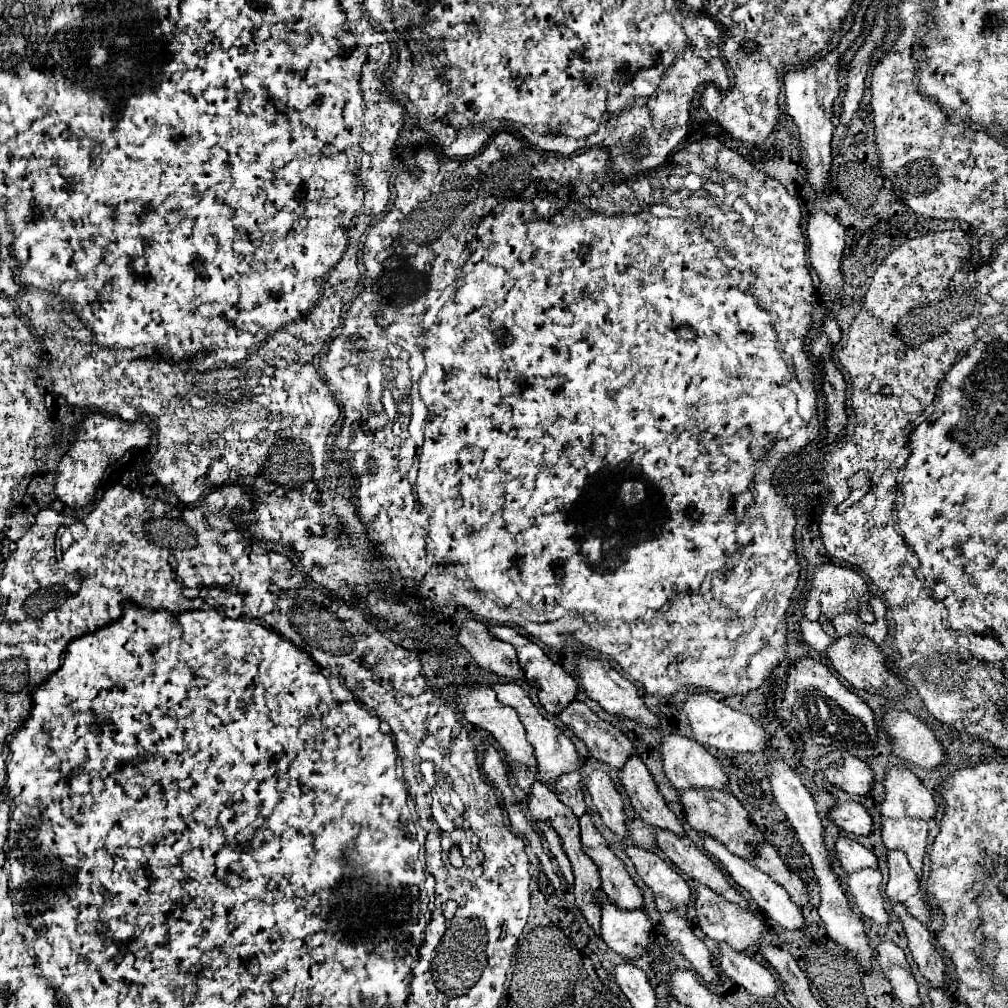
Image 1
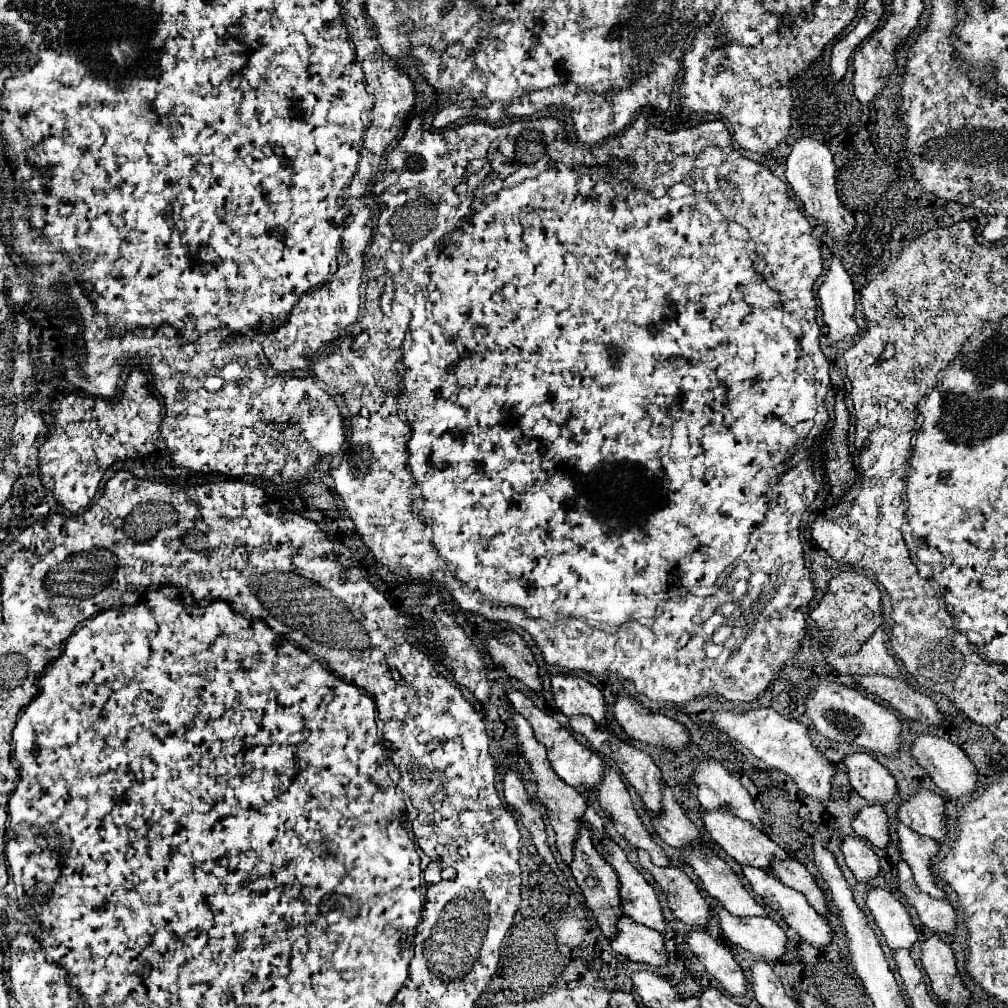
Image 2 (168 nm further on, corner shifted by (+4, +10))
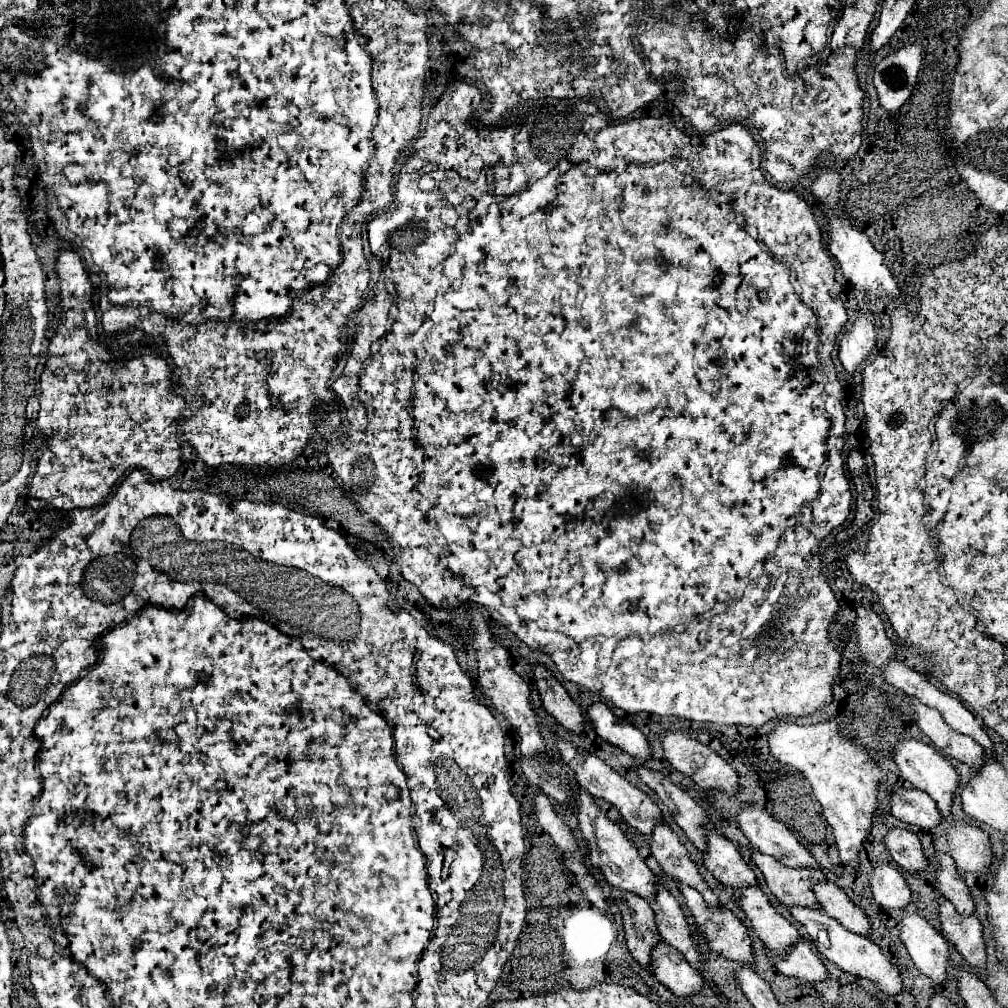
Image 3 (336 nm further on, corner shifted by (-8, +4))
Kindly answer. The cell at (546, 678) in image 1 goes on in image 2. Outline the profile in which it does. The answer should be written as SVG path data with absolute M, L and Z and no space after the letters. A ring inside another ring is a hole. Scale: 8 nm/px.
M555 674L551 676L551 692L555 706L565 716L589 714L599 726L605 726L603 694L585 678L571 674Z

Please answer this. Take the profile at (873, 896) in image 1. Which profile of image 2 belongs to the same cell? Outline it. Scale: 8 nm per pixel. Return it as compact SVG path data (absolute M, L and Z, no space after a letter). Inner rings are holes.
M871 886L865 902L891 948L911 948L913 942L917 942L917 930L911 924L909 912L889 890Z

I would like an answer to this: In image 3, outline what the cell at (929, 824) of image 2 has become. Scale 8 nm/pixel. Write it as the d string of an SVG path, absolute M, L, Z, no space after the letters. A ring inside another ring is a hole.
M953 824L941 838L933 838L935 850L949 854L959 872L989 874L993 864L993 850L989 836L971 824Z

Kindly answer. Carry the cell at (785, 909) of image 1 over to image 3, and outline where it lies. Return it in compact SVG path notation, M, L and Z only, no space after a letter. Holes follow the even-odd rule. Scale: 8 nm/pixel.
M793 906L793 908L789 908L789 910L791 910L791 916L807 928L807 932L809 932L809 936L813 938L817 950L819 950L827 960L831 960L831 962L837 964L841 970L845 970L845 972L849 972L849 974L853 974L853 976L861 976L861 978L867 978L867 980L875 982L875 984L877 984L885 994L889 994L889 996L899 996L899 994L903 994L905 984L903 984L903 978L901 978L899 968L881 952L881 948L879 948L875 942L871 942L871 940L865 938L865 936L859 936L859 934L849 932L849 930L843 928L837 920L829 918L823 910L797 908L797 906Z

